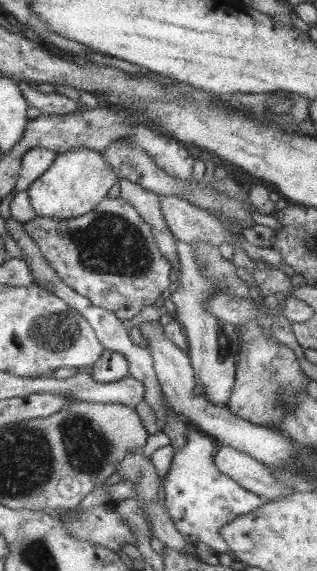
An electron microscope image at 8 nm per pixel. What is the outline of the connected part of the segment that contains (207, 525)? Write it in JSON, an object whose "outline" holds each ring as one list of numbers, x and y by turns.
{"outline":[[187,424,187,443,181,450,174,449,174,456,167,474,162,480,161,490,164,504,170,518,175,523,176,529,185,539,185,543,195,545,203,542,215,551,215,554,229,553,227,543,221,538,220,529,229,524,235,517,253,512,260,508,263,499,247,490,240,488,228,476,221,474,213,465,213,456,217,445,208,436,199,432,192,424]]}

